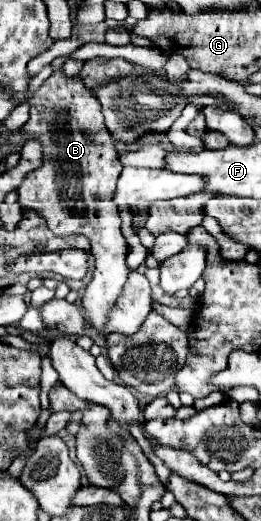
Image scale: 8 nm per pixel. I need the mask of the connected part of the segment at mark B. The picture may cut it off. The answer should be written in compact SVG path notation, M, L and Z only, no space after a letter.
M55 70L33 94L29 106L31 118L23 126L23 134L25 140L37 140L45 146L45 166L33 170L33 174L21 182L19 202L23 208L41 214L55 236L69 236L69 232L75 232L89 238L97 268L83 294L81 306L89 322L101 332L131 272L125 264L127 242L121 234L121 218L113 202L117 174L121 174L123 166L115 142L103 124L101 104L79 76L65 76L63 70Z

